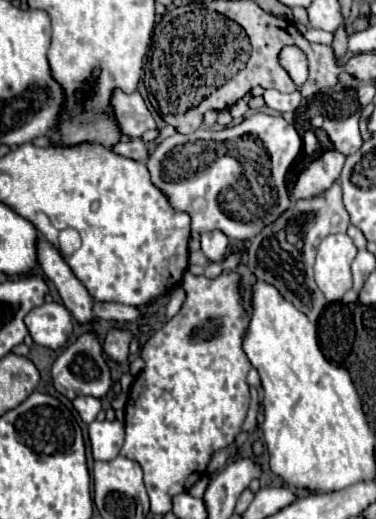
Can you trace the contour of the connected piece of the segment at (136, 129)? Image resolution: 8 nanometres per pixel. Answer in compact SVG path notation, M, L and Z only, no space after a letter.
M113 89L111 109L117 127L127 137L141 137L147 129L155 129L155 121L149 115L143 97L137 91L125 93L121 89Z

